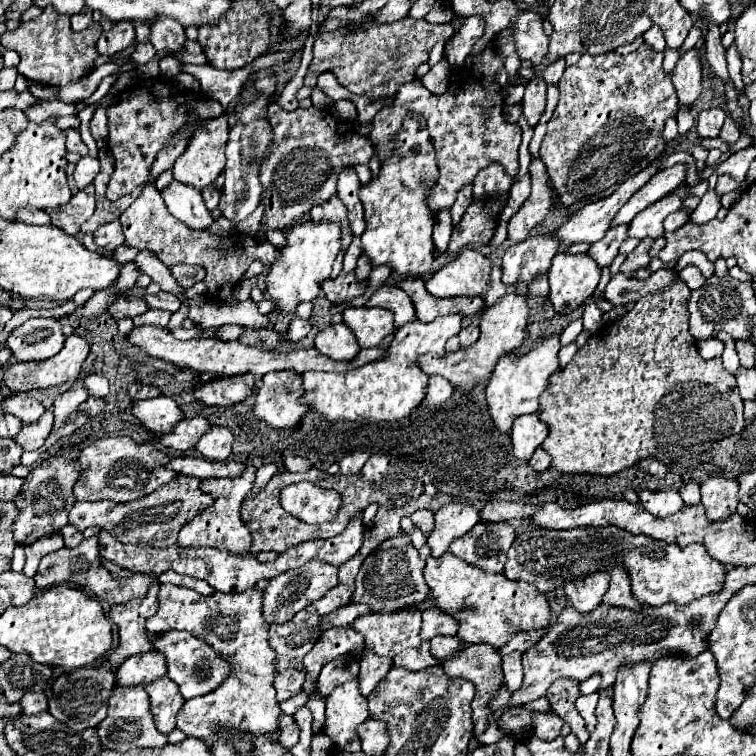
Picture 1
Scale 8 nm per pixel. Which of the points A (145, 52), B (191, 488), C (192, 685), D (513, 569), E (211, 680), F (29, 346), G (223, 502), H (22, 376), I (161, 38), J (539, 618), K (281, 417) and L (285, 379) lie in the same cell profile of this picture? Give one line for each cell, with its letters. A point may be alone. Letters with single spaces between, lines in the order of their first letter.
A
B
C E
D
F
G
H
I
J
K L

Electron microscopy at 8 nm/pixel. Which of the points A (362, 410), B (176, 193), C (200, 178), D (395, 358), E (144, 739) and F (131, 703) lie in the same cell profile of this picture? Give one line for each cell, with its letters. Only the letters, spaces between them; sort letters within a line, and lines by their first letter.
A D
B
C
E F

